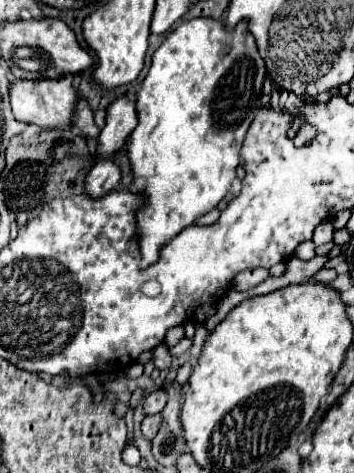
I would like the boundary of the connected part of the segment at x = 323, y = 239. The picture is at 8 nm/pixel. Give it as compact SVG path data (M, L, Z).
M324 221L322 225L318 225L318 229L314 231L314 243L316 245L324 245L324 243L330 243L334 237L334 227L330 221Z

